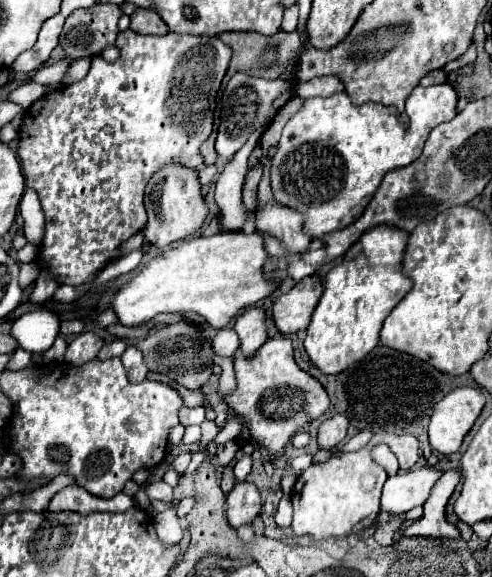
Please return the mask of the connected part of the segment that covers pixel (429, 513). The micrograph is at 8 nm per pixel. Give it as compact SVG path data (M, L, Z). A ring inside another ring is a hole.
M446 471L438 479L438 483L434 485L430 497L426 499L422 519L414 521L412 525L408 525L408 529L404 529L404 535L458 541L460 539L460 531L454 525L446 523L446 517L444 517L446 501L450 499L450 495L456 489L458 481L460 481L460 473L458 471Z

